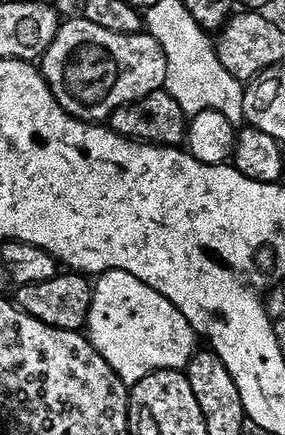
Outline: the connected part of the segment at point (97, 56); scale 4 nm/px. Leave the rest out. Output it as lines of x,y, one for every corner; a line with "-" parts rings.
68,18
39,57
38,67
62,110
79,120
104,122
118,106
164,88
166,54
151,31
118,34
83,18

